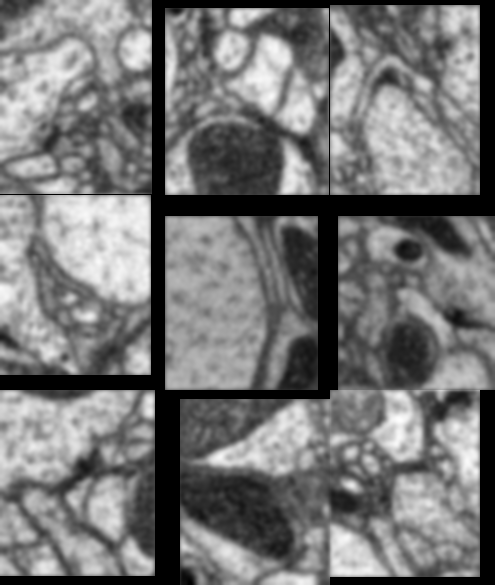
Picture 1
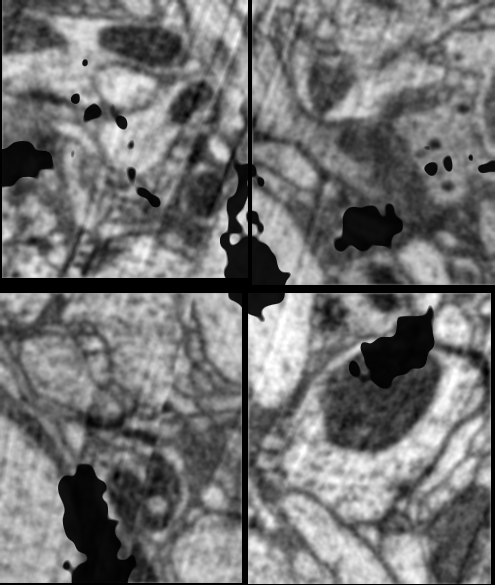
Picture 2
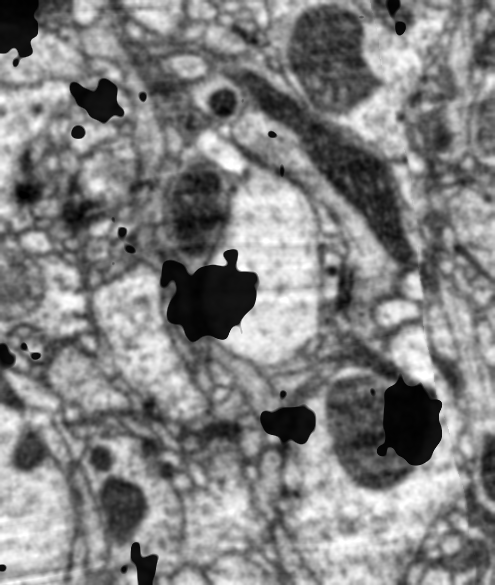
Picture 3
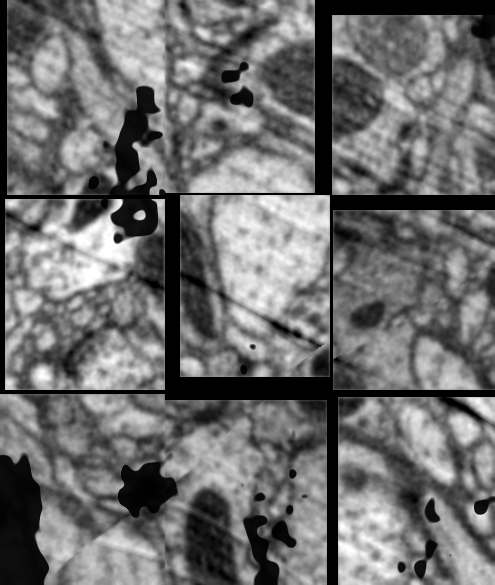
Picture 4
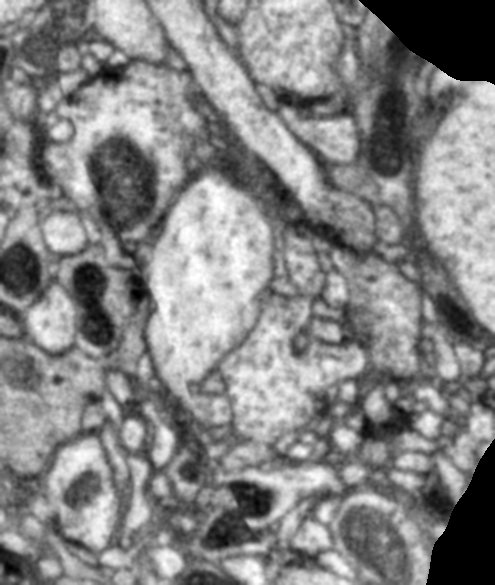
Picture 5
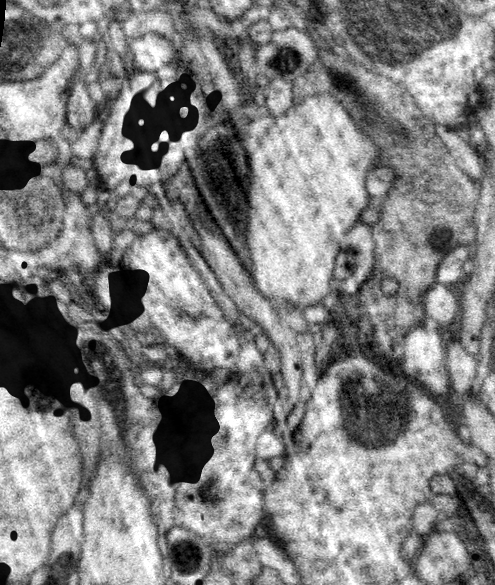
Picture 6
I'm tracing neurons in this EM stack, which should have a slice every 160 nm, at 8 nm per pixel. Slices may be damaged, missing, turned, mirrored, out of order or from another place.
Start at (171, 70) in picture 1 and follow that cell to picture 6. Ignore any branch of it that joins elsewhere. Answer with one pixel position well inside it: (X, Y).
(308, 172)

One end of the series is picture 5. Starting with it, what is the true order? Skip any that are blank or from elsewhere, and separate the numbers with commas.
5, 2, 1, 3, 6, 4

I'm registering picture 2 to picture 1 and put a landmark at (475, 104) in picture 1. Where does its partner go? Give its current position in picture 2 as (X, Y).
(297, 512)

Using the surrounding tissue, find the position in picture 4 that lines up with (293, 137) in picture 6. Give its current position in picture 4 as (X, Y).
(245, 204)

